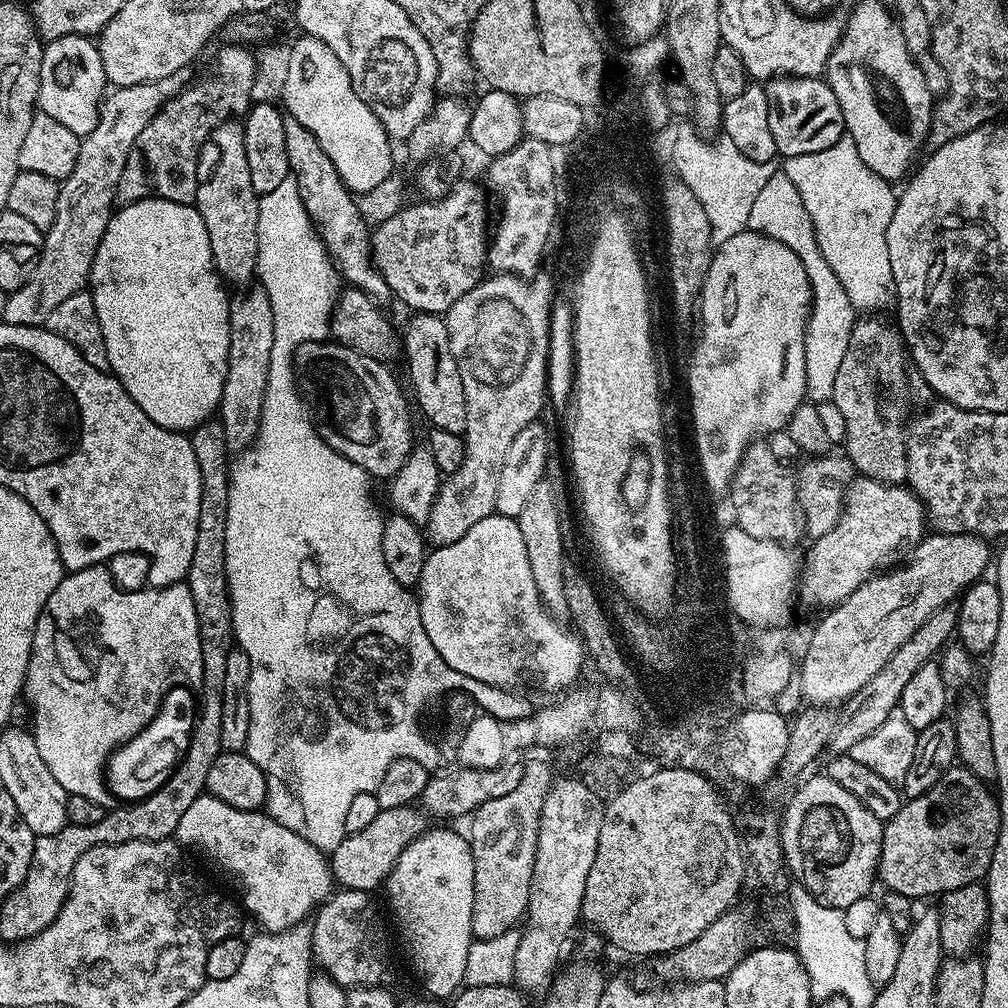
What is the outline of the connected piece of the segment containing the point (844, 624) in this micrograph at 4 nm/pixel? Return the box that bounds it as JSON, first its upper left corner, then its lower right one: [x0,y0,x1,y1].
[798,532,994,706]

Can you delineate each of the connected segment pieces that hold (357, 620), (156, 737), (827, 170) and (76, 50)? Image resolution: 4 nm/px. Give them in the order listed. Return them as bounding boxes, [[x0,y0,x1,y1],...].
[[226,178,450,854],[105,685,198,803],[782,134,896,314],[36,36,109,138]]

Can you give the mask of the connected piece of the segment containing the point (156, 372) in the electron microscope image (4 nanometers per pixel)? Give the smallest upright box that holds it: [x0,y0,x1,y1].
[90,200,230,433]

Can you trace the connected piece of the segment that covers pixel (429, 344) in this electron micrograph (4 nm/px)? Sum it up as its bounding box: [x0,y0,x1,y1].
[402,313,466,435]

